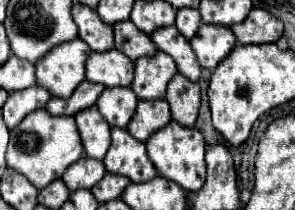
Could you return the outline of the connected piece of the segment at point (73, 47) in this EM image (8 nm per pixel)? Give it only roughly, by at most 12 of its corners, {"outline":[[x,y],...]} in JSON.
{"outline":[[80,38],[36,62],[36,84],[68,98],[90,52]]}

